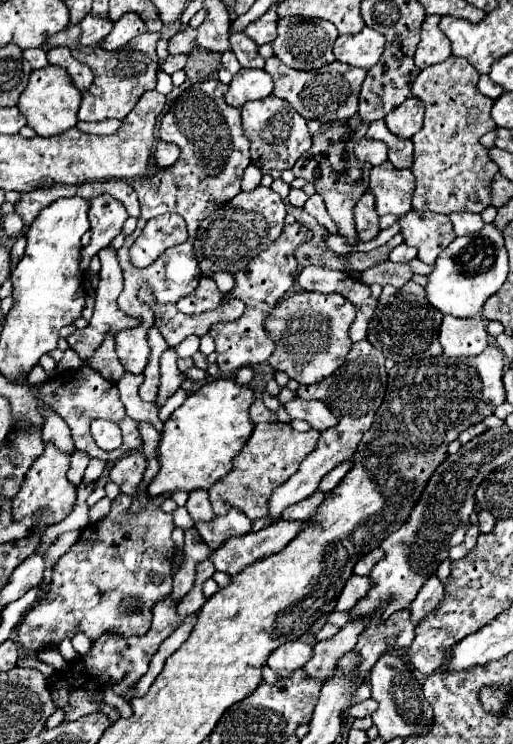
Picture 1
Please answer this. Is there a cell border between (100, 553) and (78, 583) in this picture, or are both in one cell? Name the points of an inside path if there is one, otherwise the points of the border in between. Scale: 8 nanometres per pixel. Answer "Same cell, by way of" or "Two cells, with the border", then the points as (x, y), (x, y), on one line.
Same cell, by way of (88, 568)

